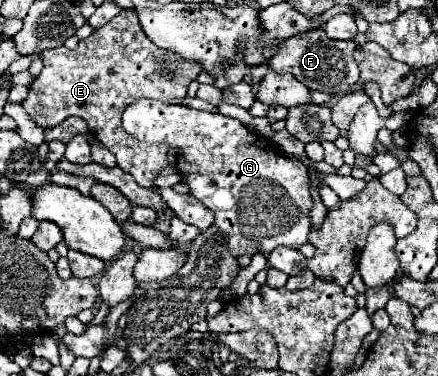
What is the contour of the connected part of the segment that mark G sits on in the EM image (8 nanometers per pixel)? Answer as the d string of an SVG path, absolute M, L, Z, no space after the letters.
M135 100L123 112L123 128L137 140L151 144L167 142L169 148L175 150L175 156L179 156L175 166L181 176L181 182L189 186L191 194L197 200L201 200L207 208L215 212L215 226L227 238L229 254L233 254L235 258L243 254L253 256L257 252L267 256L277 246L299 248L307 242L311 230L309 210L313 206L313 198L309 194L307 168L299 160L289 160L277 154L277 150L267 138L255 134L239 120L185 106L169 106L161 100Z

